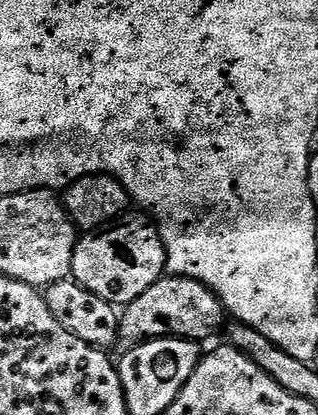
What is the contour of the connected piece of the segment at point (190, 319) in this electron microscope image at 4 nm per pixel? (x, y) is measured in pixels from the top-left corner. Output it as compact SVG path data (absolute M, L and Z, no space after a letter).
M165 275L148 288L138 299L123 306L120 313L120 332L118 345L127 351L153 337L181 337L187 341L204 343L225 324L226 310L217 299L216 294L209 291L202 283L185 277Z

